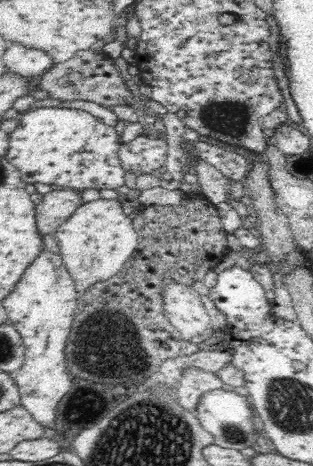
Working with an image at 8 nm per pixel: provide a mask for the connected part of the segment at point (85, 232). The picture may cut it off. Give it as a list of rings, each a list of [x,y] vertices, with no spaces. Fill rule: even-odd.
[[[102,199],[83,202],[56,232],[62,260],[70,270],[70,276],[76,282],[76,290],[84,292],[94,282],[112,278],[132,258],[139,235],[132,224],[132,205],[124,204],[118,199]]]

